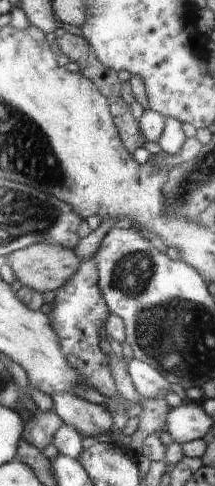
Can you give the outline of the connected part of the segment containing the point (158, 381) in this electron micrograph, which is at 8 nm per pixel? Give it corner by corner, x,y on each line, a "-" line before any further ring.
131,358
127,361
127,367
135,389
143,399
163,398
165,400
166,395
173,392
170,383
162,373
147,365
147,362

